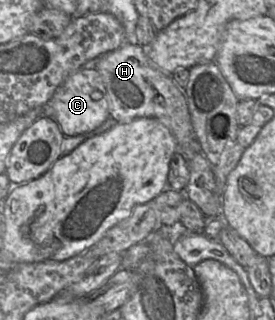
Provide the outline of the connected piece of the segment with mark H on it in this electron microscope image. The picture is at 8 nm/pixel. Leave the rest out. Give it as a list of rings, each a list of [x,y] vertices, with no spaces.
[[[125,41],[116,50],[107,52],[90,62],[92,62],[91,67],[95,68],[103,79],[111,118],[118,123],[126,123],[141,117],[156,118],[176,138],[178,143],[176,152],[181,151],[187,160],[202,154],[183,89],[176,85],[172,74],[164,72],[151,60],[145,47]]]

